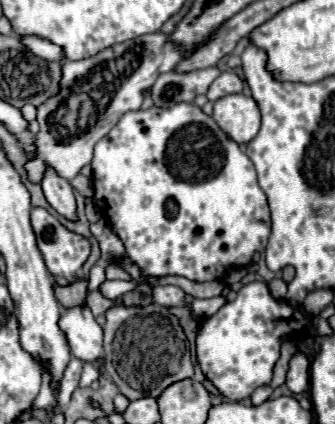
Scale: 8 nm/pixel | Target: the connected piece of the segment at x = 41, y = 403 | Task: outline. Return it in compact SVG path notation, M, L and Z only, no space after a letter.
M44 372L44 374L42 374L40 392L38 398L36 398L36 406L38 406L38 408L48 408L48 406L52 404L52 400L54 400L54 396L52 396L52 390L50 390L50 374Z

